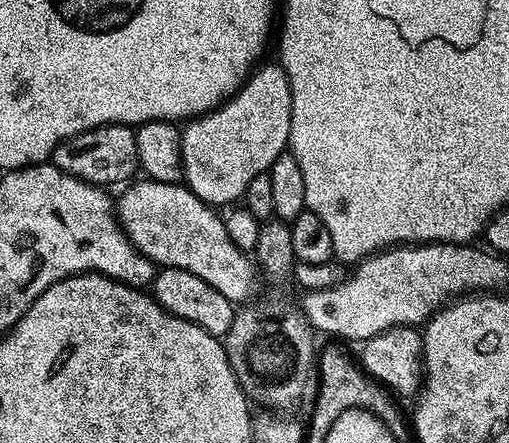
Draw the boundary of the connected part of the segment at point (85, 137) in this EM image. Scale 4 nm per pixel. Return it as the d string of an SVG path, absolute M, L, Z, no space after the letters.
M107 123L105 127L83 131L74 137L62 140L54 149L50 162L67 175L72 175L75 179L81 179L87 183L127 184L133 178L131 175L140 171L136 132L127 123Z

